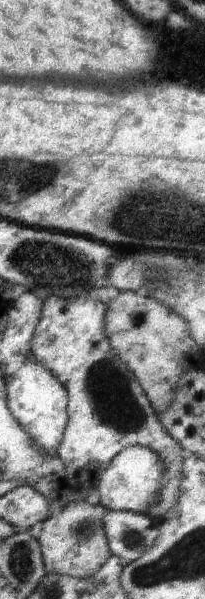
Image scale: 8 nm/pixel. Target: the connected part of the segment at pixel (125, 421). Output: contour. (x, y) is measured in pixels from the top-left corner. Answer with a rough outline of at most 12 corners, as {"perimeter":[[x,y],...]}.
{"perimeter":[[49,296],[33,357],[66,388],[56,453],[78,473],[158,454],[148,517],[178,503],[187,453],[110,349],[106,308]]}

